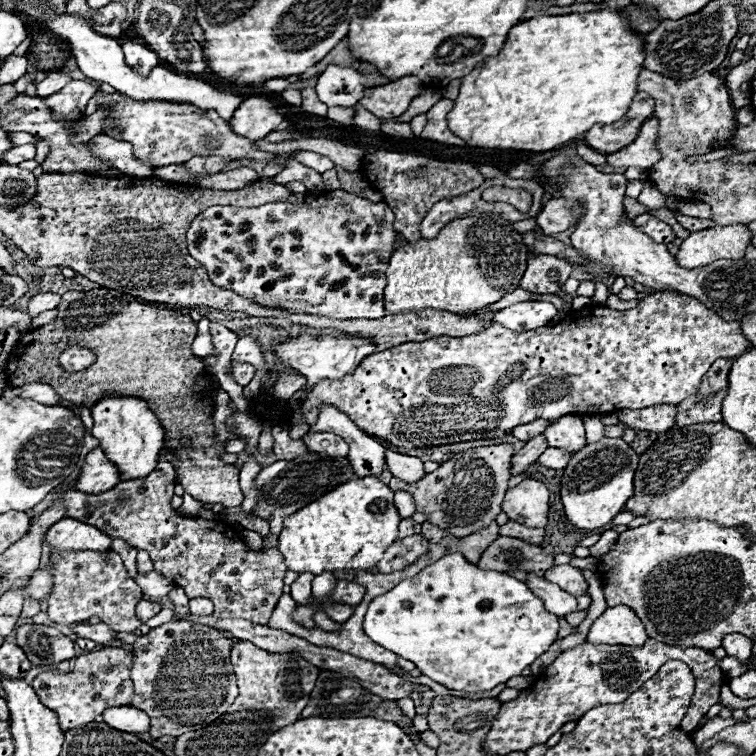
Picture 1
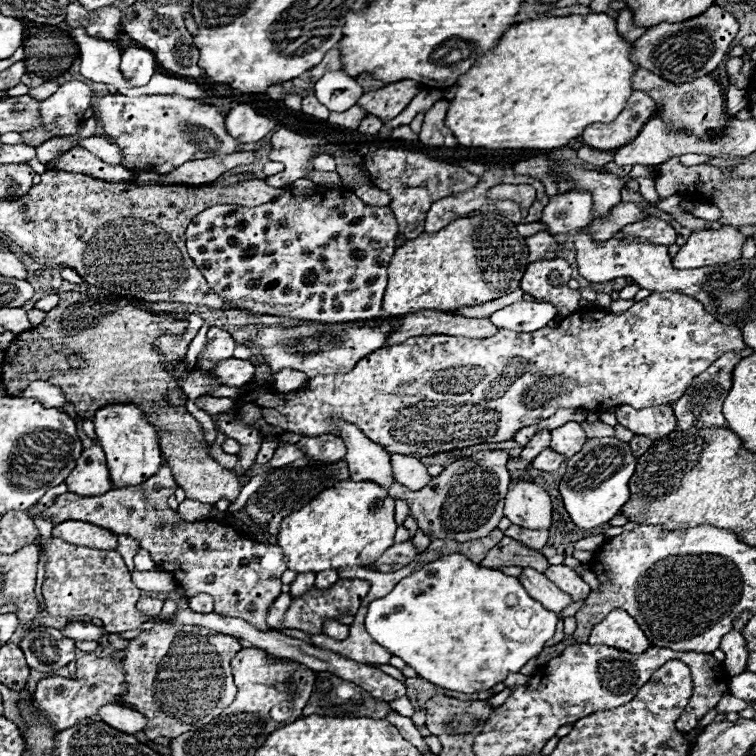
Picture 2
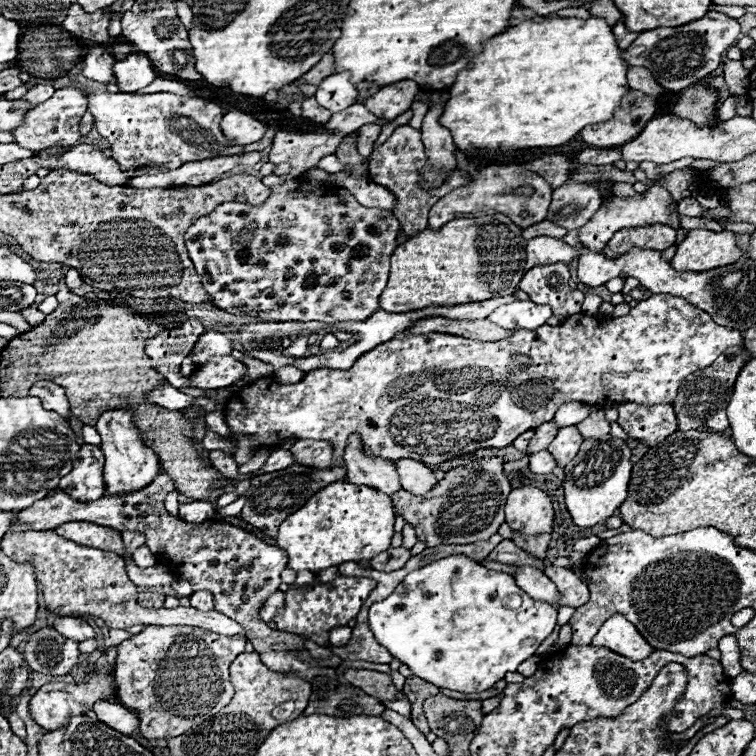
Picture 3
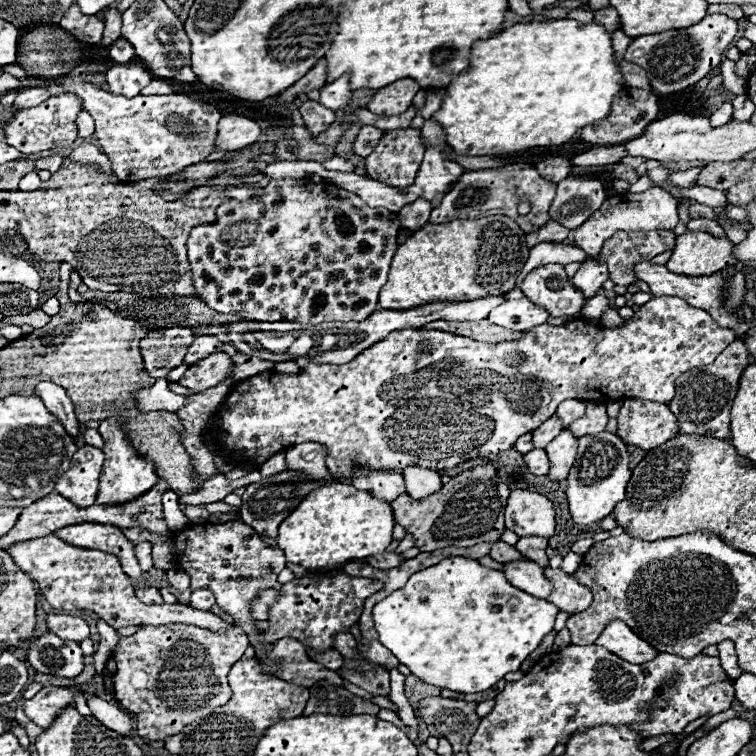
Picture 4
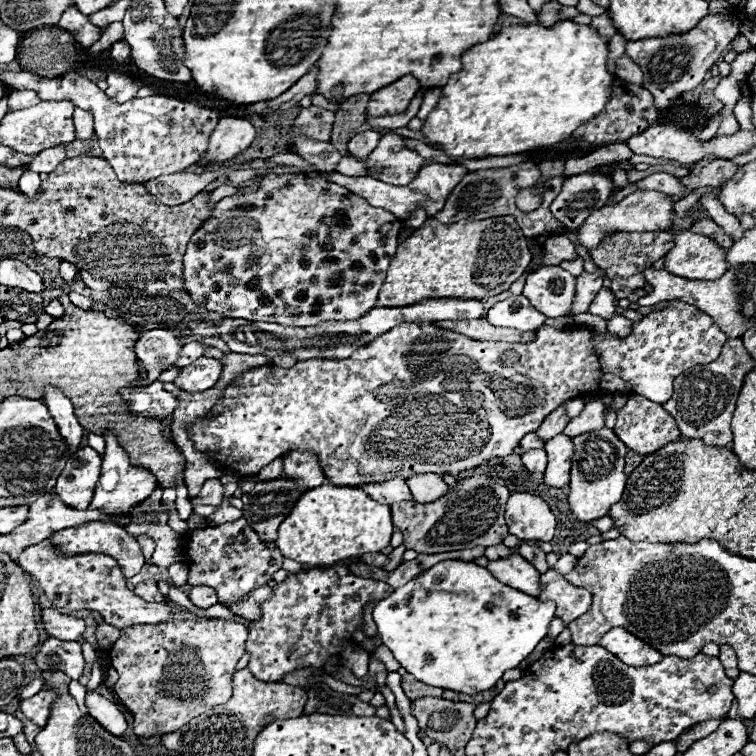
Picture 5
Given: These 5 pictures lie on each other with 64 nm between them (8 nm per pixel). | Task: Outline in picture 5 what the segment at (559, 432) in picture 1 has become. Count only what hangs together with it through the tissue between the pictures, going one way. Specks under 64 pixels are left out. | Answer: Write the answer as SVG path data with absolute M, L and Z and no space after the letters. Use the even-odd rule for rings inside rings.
M558 434L544 446L548 454L548 468L544 472L544 484L552 488L564 488L570 484L570 462L574 454L572 438Z

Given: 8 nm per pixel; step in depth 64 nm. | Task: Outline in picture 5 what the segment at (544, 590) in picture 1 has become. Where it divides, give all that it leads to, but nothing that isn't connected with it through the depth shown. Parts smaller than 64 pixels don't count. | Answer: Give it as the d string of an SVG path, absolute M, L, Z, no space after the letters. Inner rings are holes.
M512 552L510 556L506 556L506 560L494 560L488 562L486 566L494 578L502 580L502 584L522 590L530 596L538 596L540 594L540 574L536 572L536 568L522 560L522 556L518 556L518 552Z

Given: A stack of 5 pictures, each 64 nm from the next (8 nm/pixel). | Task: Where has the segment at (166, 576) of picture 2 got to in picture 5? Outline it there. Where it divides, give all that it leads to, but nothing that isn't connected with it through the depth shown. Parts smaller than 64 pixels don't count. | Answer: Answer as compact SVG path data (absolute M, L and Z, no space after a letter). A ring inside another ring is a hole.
M86 522L80 526L72 526L72 528L64 528L58 530L50 536L52 544L58 544L60 552L66 554L78 554L78 552L106 552L108 556L114 556L114 560L118 560L118 566L124 574L124 578L132 578L136 576L142 566L144 566L144 556L142 556L142 548L136 542L134 536L130 536L124 526L114 524L114 522Z

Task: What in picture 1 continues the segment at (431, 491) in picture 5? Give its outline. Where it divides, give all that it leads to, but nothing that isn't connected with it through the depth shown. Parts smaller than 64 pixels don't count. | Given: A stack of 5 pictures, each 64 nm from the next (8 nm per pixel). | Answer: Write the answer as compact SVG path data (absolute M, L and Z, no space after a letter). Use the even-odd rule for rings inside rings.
M390 448L386 452L386 464L388 464L388 470L394 474L394 478L400 478L400 480L406 480L406 482L422 480L422 476L426 474L420 458L398 454Z

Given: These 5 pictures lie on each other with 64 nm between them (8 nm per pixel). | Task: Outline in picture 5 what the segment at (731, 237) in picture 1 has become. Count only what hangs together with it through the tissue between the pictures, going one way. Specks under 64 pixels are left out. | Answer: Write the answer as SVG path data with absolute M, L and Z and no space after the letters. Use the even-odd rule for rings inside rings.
M682 232L674 236L674 248L666 254L664 268L690 280L716 280L728 268L726 252L708 236Z

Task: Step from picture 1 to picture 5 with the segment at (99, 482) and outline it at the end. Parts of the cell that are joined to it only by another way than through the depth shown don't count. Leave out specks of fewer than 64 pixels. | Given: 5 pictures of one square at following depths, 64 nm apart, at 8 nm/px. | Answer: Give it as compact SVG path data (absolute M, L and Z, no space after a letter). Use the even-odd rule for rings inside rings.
M80 448L58 476L58 496L74 508L88 508L100 476L100 464L102 460L96 450Z

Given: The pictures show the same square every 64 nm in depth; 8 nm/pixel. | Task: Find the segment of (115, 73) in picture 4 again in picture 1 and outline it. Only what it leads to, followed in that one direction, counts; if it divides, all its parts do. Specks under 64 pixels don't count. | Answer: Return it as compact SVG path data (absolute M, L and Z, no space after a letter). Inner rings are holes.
M130 40L122 48L124 48L126 64L130 64L130 68L134 68L140 76L146 76L146 72L150 72L150 68L154 68L154 64L158 64L156 52L152 52L144 44L138 44L138 42Z

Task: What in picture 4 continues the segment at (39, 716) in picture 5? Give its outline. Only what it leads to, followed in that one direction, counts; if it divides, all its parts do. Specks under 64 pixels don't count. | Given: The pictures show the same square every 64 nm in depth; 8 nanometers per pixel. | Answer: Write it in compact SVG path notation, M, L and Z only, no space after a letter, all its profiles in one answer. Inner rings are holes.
M44 686L32 700L24 702L26 716L40 728L48 728L60 710L74 706L74 694L70 688Z

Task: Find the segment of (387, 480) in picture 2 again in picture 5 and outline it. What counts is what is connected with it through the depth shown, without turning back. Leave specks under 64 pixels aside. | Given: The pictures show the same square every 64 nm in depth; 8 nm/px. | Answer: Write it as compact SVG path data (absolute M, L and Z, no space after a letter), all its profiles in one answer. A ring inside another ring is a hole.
M394 478L382 484L364 484L362 490L366 494L370 494L374 500L378 500L380 504L396 504L398 500L412 500L412 492L406 484L404 478Z

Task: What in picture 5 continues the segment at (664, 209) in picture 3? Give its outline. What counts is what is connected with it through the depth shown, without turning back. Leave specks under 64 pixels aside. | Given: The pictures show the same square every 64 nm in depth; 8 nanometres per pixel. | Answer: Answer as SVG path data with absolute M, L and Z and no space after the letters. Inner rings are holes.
M648 190L648 192L632 192L624 200L620 200L614 206L604 206L592 216L586 218L582 228L578 228L578 240L582 246L596 248L606 234L612 232L654 232L654 230L668 230L672 222L672 202L666 194Z

